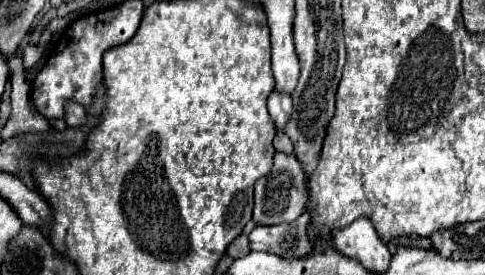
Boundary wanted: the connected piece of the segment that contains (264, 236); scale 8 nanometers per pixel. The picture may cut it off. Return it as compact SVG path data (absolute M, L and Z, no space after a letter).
M310 211L304 213L290 223L274 225L274 227L256 227L250 233L250 249L252 251L268 251L278 253L280 257L304 257L312 251L314 241L310 237Z

